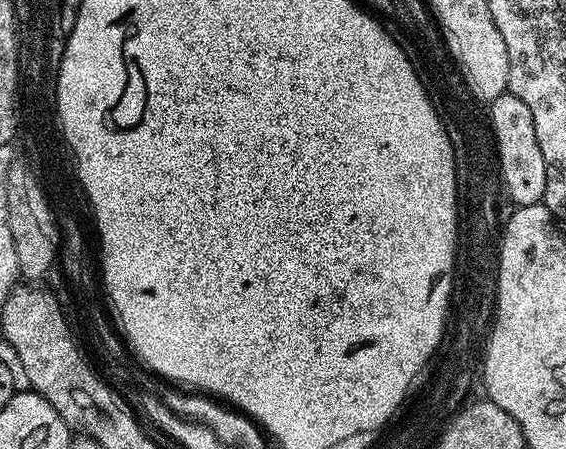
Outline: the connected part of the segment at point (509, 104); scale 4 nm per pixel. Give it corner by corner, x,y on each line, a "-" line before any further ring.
506,93
488,104
487,114
495,144
495,159
501,162
501,179
505,182
506,193
514,199
517,207
542,202
547,185
547,169
543,169
543,153
535,137
535,120
531,117
531,109
527,109
519,97

